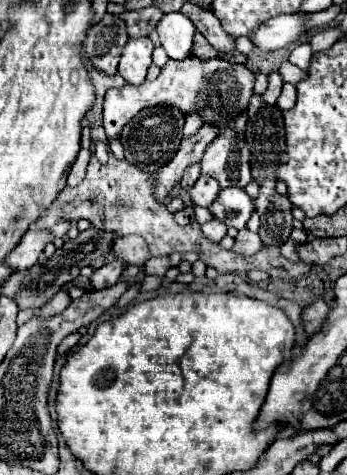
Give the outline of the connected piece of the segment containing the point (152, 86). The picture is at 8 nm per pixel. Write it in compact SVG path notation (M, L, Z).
M187 56L185 60L169 60L161 74L155 80L145 80L141 86L123 86L123 88L109 88L105 94L103 106L103 126L107 138L117 138L125 124L137 116L143 108L149 106L175 106L183 114L197 112L203 116L203 124L215 124L219 134L223 134L231 122L247 110L249 100L253 96L255 72L249 70L245 64L235 64L223 58L199 60L195 56Z

